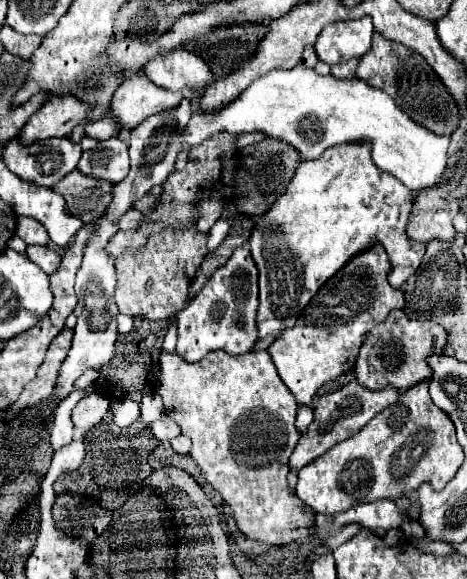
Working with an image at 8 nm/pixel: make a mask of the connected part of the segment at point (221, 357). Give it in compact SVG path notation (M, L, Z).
M215 350L197 364L185 364L185 360L177 354L161 354L157 394L163 398L165 414L173 418L181 426L181 432L193 442L191 458L199 464L205 480L221 494L223 502L231 506L241 534L275 548L291 544L299 538L317 538L325 548L335 550L361 532L361 524L347 524L333 536L319 534L315 516L309 516L303 510L305 504L289 488L289 456L299 442L295 428L297 402L283 386L267 350L255 350L239 356Z

